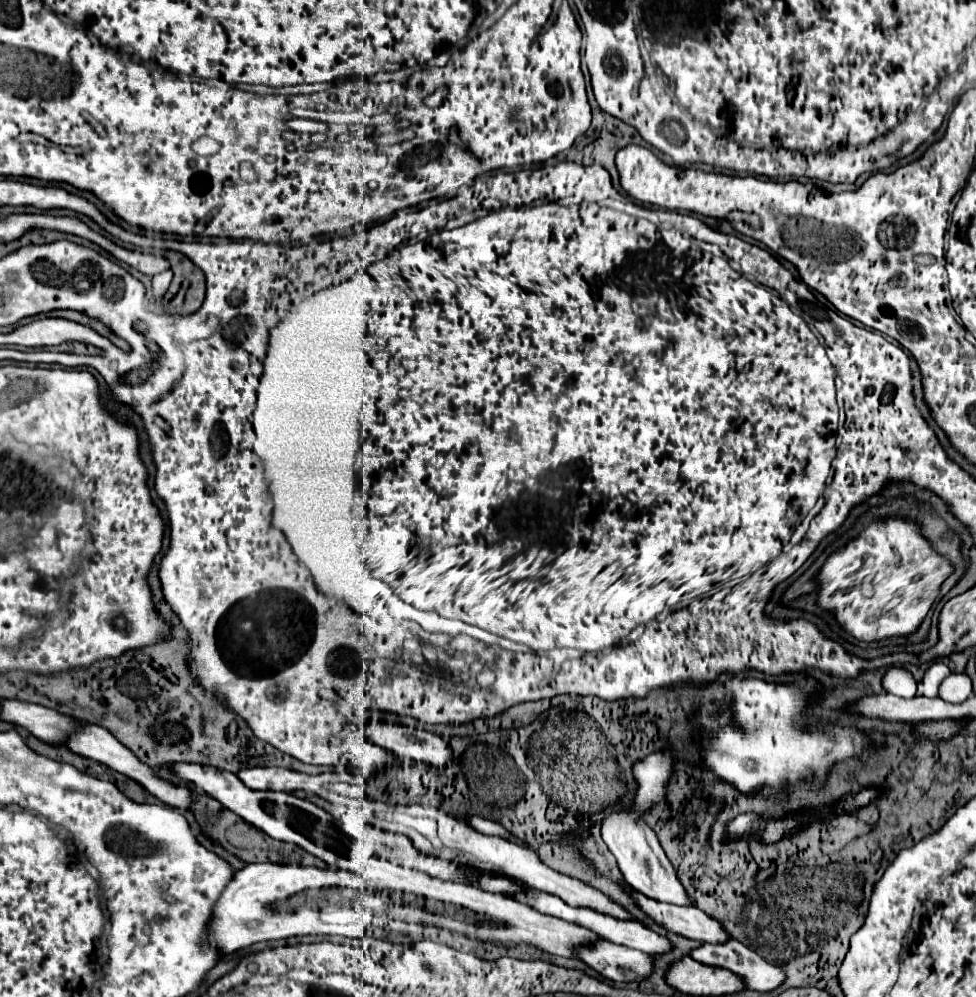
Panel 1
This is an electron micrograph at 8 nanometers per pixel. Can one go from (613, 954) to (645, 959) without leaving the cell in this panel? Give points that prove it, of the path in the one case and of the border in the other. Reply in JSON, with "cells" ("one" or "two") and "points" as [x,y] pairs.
{"cells":"one","points":[[629,958]]}

